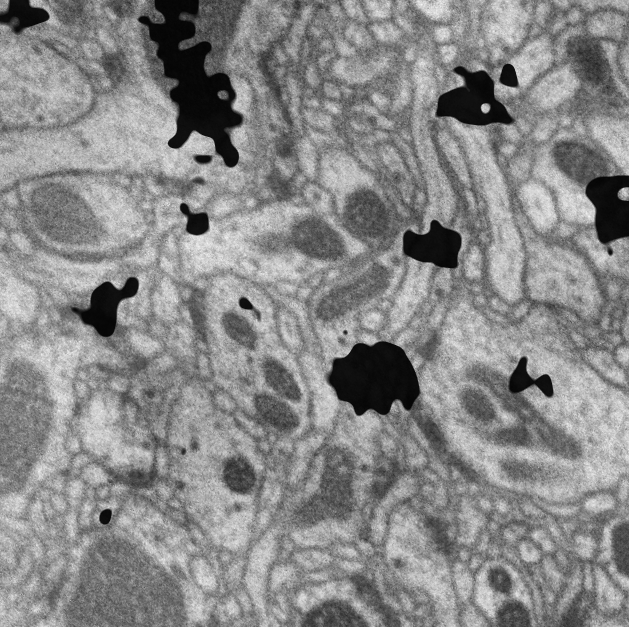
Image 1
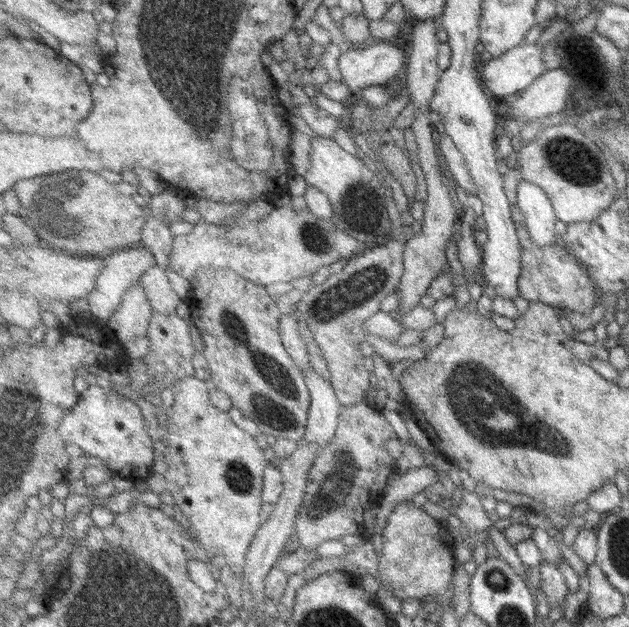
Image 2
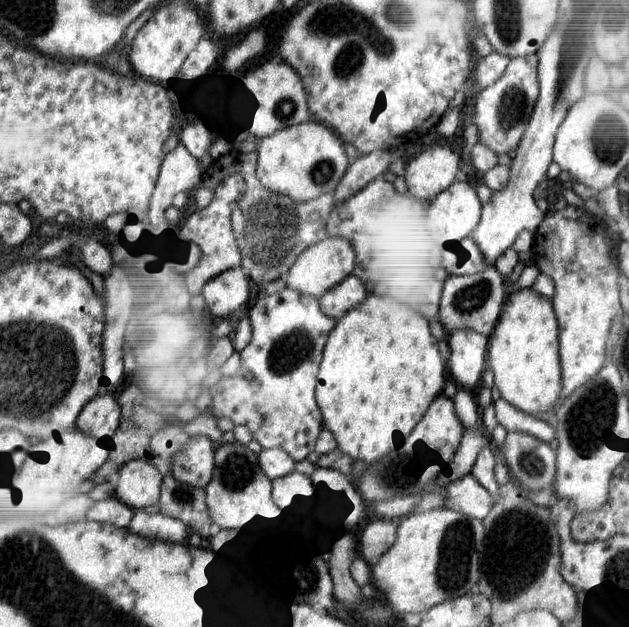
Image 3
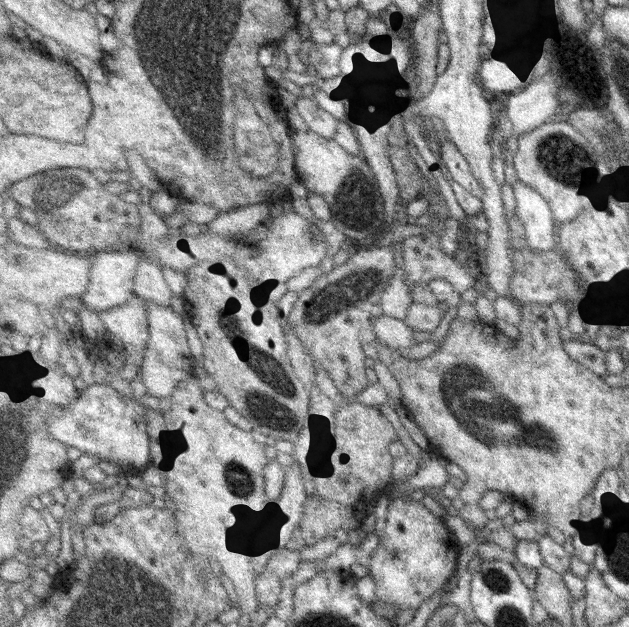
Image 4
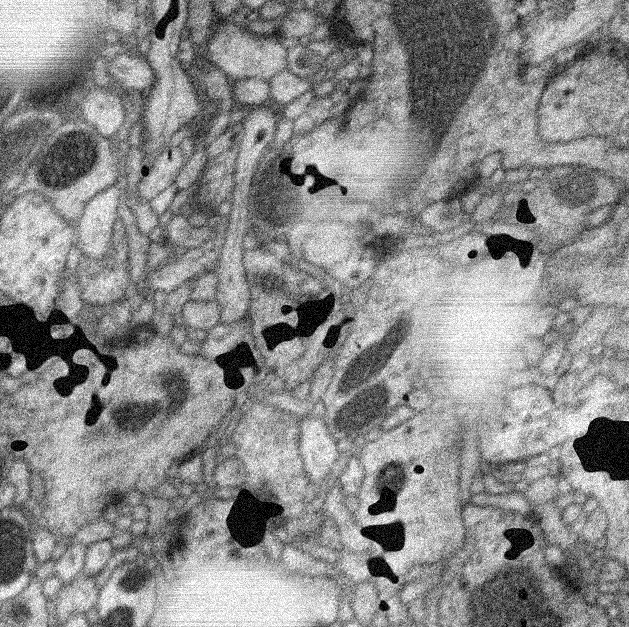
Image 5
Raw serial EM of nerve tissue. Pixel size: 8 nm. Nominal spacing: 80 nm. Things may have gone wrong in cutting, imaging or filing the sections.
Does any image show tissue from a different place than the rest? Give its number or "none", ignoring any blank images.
3

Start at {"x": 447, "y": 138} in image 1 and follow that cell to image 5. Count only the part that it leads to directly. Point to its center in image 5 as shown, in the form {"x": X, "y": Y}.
{"x": 165, "y": 169}

